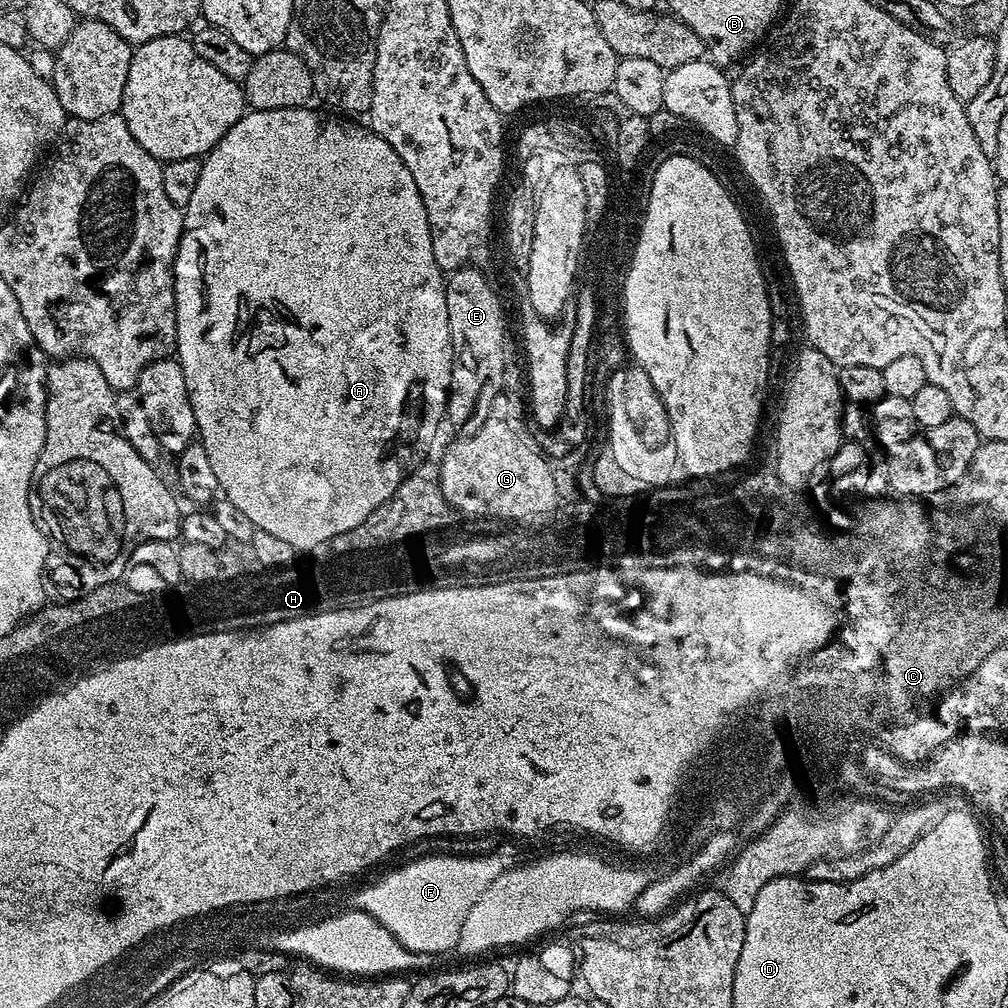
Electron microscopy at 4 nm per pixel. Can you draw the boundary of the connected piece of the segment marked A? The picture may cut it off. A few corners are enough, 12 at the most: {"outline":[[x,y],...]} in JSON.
{"outline":[[248,110],[174,262],[223,499],[297,553],[446,420],[371,127]]}

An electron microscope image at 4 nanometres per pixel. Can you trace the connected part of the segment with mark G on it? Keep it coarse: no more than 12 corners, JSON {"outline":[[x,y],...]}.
{"outline":[[509,394],[438,460],[469,512],[552,507],[549,457]]}

